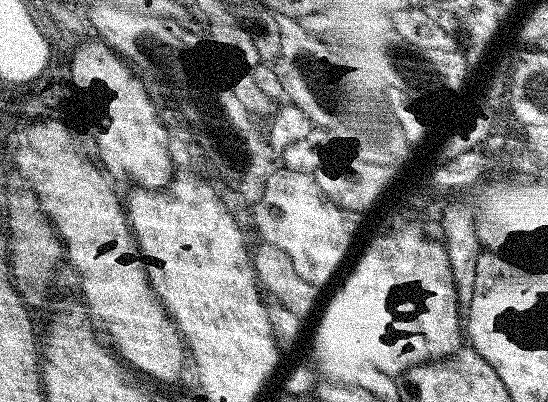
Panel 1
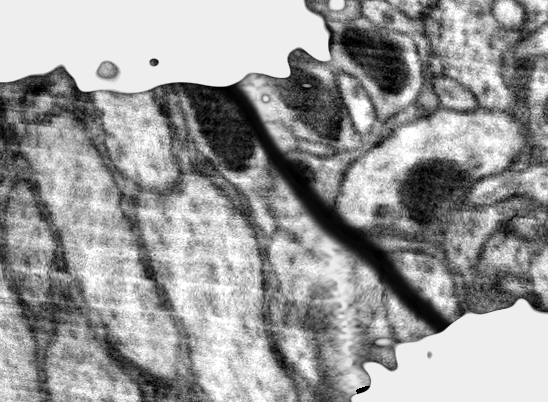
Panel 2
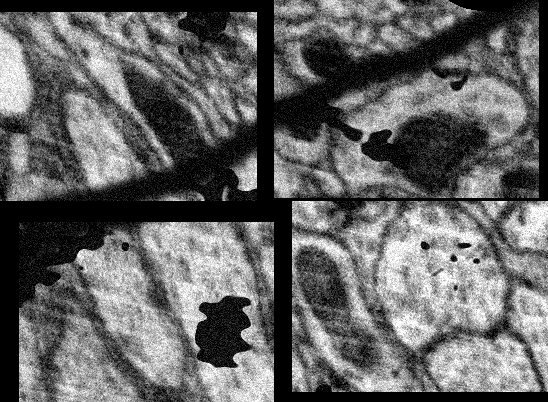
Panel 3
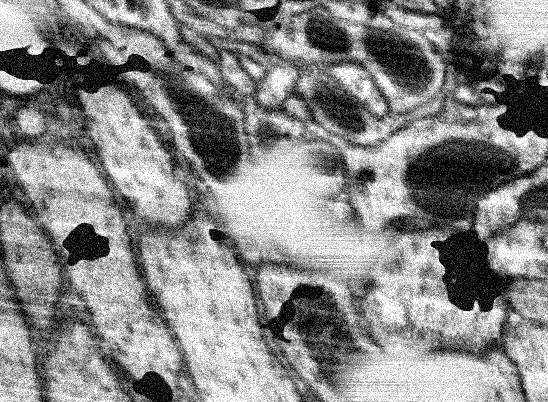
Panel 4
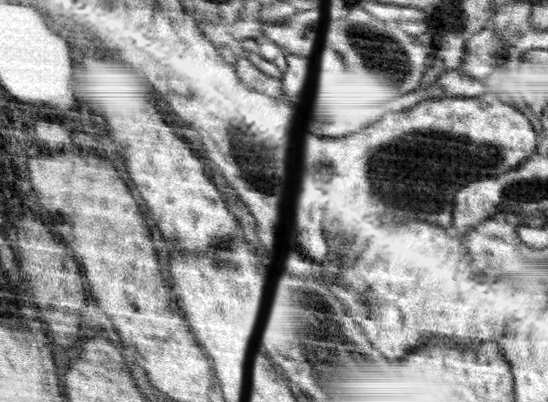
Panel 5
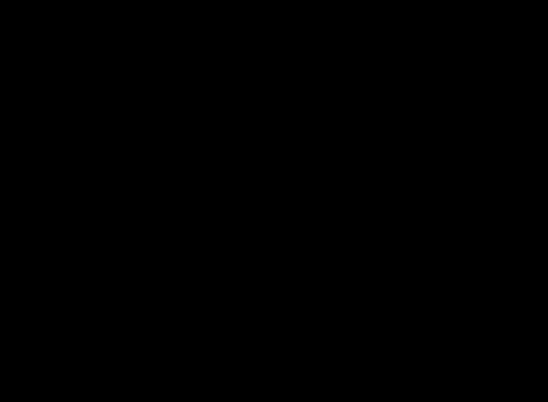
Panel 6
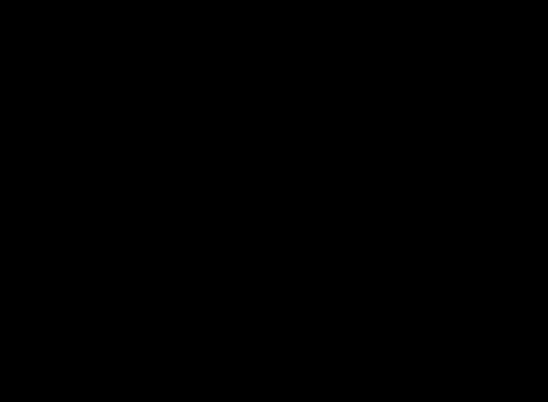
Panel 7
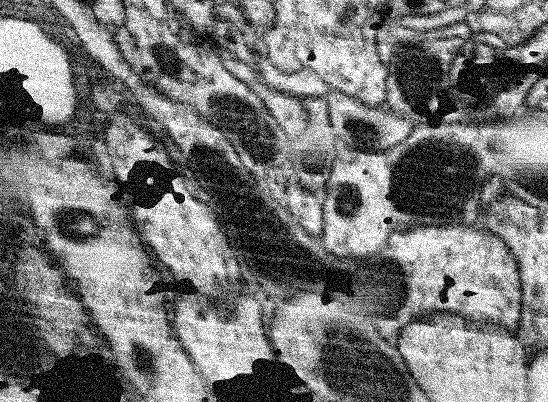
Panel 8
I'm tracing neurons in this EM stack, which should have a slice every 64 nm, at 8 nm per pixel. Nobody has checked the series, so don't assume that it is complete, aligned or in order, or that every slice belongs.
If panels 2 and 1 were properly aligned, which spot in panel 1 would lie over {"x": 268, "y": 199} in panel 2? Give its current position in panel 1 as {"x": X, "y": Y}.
{"x": 263, "y": 217}

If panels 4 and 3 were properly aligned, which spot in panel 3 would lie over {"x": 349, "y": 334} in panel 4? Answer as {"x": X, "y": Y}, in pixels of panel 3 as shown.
{"x": 358, "y": 303}

